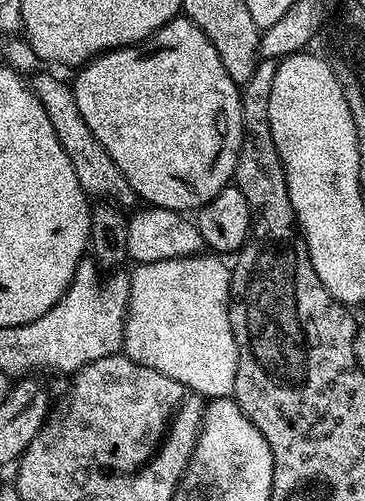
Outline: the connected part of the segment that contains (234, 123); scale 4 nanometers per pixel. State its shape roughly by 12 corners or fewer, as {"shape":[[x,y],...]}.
{"shape":[[192,20],[102,53],[73,91],[152,208],[232,183],[241,88]]}

